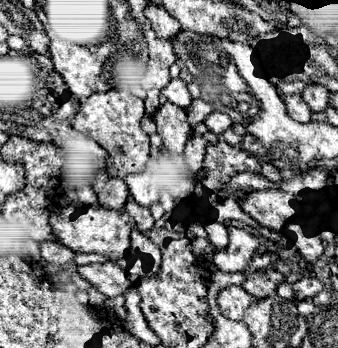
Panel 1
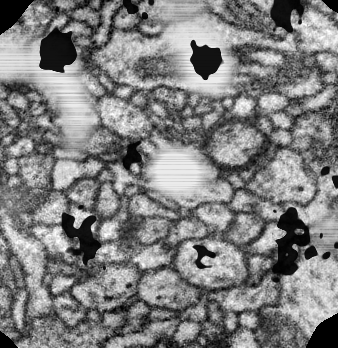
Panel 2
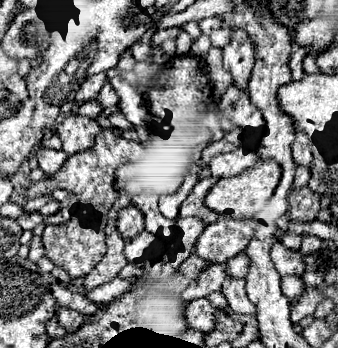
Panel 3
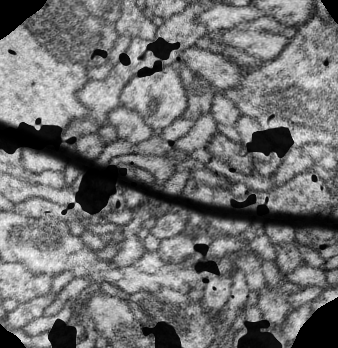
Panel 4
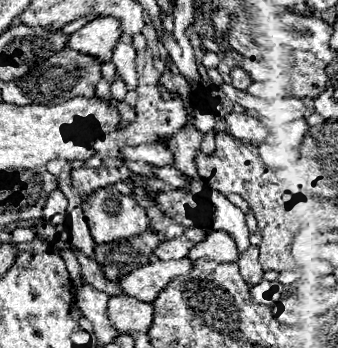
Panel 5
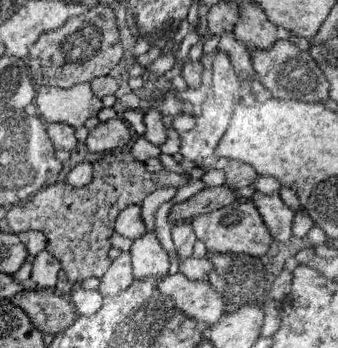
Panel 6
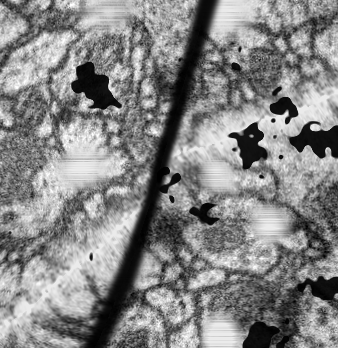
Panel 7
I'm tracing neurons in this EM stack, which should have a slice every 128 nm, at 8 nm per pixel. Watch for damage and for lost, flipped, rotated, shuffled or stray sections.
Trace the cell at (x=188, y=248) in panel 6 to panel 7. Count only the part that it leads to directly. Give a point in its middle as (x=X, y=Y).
(x=173, y=272)

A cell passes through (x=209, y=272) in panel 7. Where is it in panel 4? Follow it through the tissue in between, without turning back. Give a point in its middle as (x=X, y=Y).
(x=225, y=112)

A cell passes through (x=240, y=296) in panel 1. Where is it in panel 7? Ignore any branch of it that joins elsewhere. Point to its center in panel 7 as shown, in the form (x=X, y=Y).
(x=146, y=272)

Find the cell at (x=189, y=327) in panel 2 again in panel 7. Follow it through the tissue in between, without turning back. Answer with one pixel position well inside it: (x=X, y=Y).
(x=322, y=334)

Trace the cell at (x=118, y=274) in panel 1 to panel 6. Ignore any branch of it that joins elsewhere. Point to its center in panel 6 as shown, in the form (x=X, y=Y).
(x=195, y=299)

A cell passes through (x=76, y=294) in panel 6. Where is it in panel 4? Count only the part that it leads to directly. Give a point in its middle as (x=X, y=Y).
(x=326, y=157)

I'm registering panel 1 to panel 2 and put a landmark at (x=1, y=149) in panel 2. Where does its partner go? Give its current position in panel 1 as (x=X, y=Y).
(x=335, y=299)

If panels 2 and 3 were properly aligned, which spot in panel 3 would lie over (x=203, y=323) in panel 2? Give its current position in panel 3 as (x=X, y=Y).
(x=289, y=237)

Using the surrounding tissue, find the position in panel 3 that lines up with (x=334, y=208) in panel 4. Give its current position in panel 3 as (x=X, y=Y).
(x=51, y=259)

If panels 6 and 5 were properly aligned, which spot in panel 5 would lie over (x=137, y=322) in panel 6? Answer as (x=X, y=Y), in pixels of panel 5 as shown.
(x=221, y=306)

